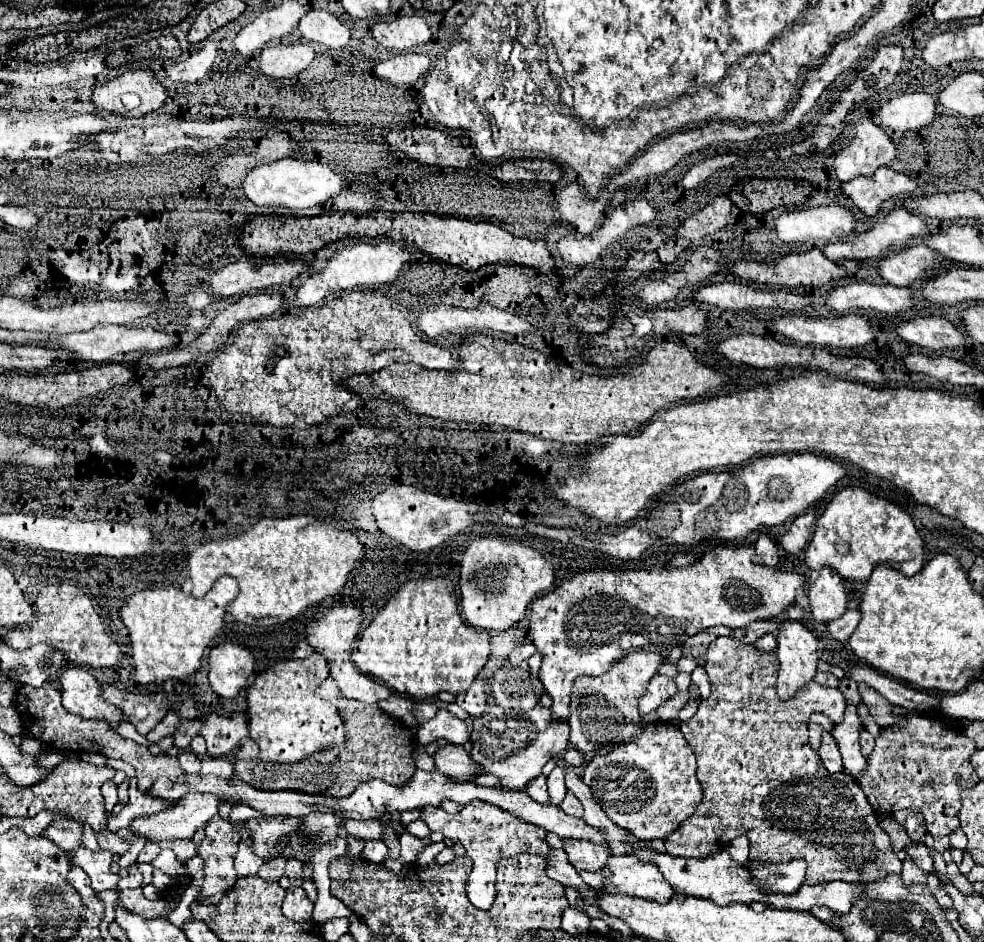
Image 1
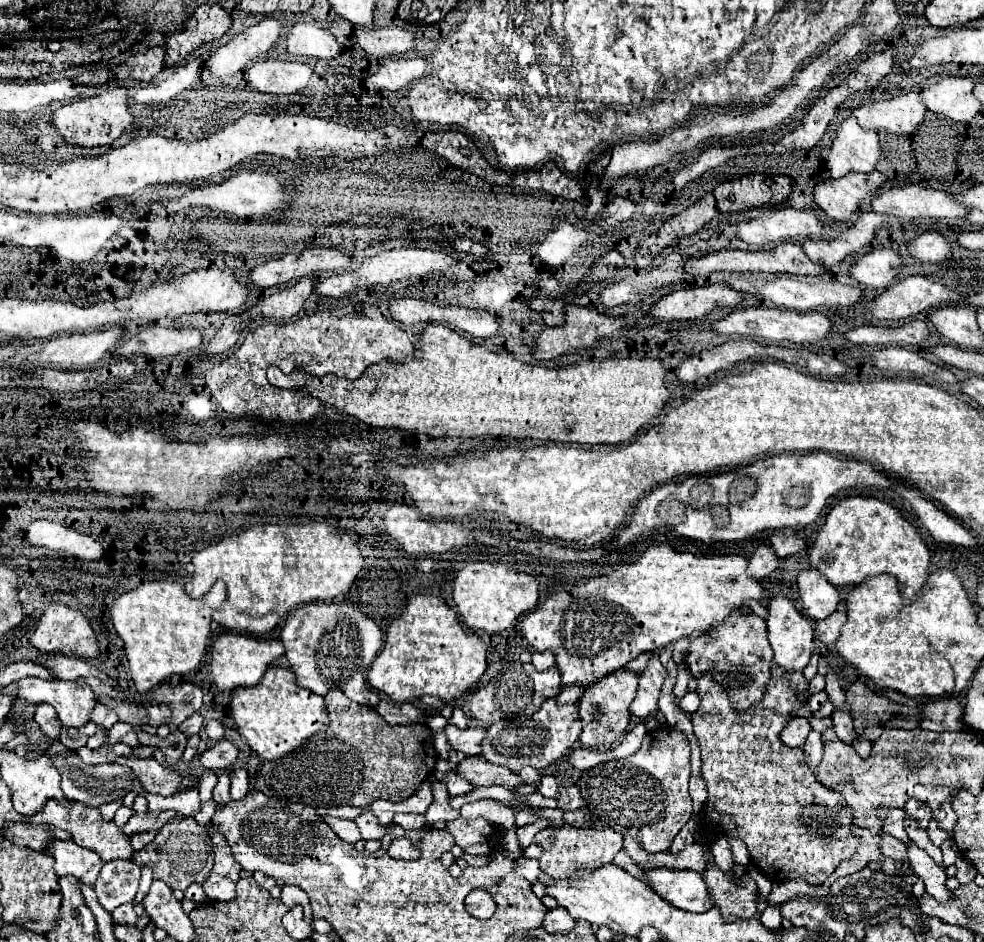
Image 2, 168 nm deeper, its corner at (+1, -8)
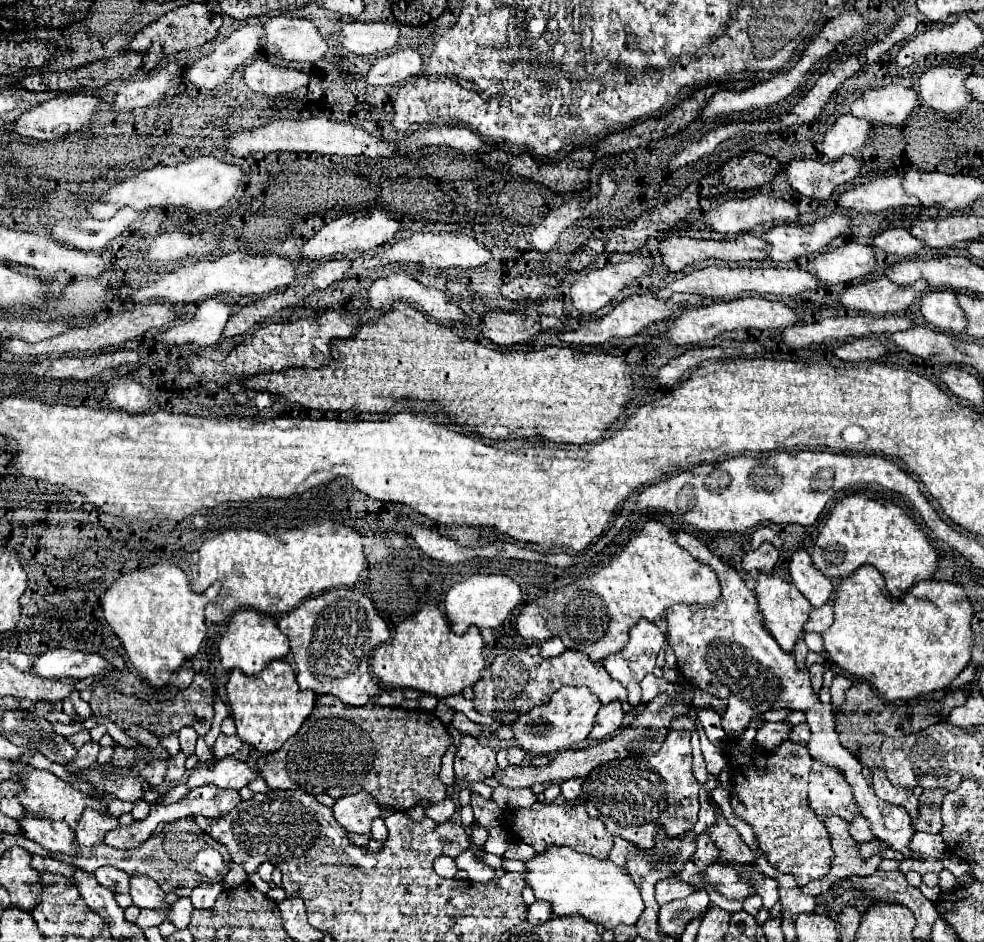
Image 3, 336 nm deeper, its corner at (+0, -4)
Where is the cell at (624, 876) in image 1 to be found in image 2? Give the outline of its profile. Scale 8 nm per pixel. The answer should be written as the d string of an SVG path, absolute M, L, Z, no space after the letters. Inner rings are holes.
M645 868L643 872L649 878L649 886L675 908L701 913L713 906L711 898L707 896L703 876L695 870Z

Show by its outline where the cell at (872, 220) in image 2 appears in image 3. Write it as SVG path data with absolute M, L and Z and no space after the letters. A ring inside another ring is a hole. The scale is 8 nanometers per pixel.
M832 214L812 224L778 224L766 228L762 238L768 242L768 258L774 262L790 262L812 256L828 248L828 242L848 232L848 218Z

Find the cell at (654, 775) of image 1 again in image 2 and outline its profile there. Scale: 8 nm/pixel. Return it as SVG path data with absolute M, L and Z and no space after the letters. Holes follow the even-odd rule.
M661 726L657 730L651 730L645 734L641 748L629 756L629 758L619 758L619 760L609 760L603 764L597 764L589 770L585 770L577 782L583 800L587 802L587 810L613 830L621 834L633 836L637 842L643 844L645 850L649 852L663 852L669 850L673 844L673 838L677 832L689 822L693 814L693 800L689 796L687 784L689 784L689 740L683 732L671 726Z

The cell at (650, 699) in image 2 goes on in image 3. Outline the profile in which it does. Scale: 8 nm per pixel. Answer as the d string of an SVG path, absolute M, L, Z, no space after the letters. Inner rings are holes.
M640 618L640 622L630 628L628 636L630 636L630 640L628 640L626 648L620 650L620 652L616 652L616 654L610 654L608 658L604 658L602 666L606 668L606 672L610 674L610 678L618 680L628 690L628 702L630 702L630 706L640 706L640 694L642 694L640 682L642 682L642 678L646 674L650 674L654 670L656 656L658 656L658 652L662 650L664 642L666 642L666 634L654 622L648 622L648 620Z

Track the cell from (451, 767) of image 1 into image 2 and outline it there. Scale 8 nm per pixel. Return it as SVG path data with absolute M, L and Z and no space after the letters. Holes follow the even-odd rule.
M481 756L463 758L459 762L459 766L457 766L457 774L461 778L465 778L475 788L493 786L493 784L501 784L505 788L513 788L513 786L523 784L519 774L513 774L511 770L505 770L503 766L497 766L497 764L489 764Z

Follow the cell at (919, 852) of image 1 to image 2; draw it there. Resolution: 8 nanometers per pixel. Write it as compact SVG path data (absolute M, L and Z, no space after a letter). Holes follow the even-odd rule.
M881 834L883 836L883 842L881 842L881 852L883 856L891 858L891 860L901 860L903 864L909 864L909 858L907 858L907 846L893 838L891 834Z

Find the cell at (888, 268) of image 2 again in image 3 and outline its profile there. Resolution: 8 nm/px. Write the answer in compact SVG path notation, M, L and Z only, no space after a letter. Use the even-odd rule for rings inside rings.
M846 244L812 258L816 278L826 284L848 284L876 270L874 250L864 244Z

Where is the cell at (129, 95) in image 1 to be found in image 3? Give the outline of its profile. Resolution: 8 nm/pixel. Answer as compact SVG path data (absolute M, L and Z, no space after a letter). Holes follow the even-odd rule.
M58 96L52 100L46 100L26 112L22 112L16 122L12 124L12 130L24 138L34 138L34 140L56 140L56 138L64 138L70 132L76 132L80 128L86 128L92 114L100 112L104 106L104 102L100 98L94 96Z

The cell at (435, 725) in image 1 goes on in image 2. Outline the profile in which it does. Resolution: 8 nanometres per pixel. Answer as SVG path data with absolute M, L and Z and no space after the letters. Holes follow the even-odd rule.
M447 724L443 728L449 744L453 750L457 752L463 752L465 756L477 756L481 752L479 744L481 744L481 738L485 736L485 730L483 728L467 728L467 730L461 730L453 724Z

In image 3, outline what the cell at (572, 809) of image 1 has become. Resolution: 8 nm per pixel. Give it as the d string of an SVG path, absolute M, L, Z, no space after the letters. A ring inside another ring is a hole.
M568 780L566 784L560 784L562 786L562 796L566 800L576 800L578 794L580 794L580 788L582 788L582 780Z

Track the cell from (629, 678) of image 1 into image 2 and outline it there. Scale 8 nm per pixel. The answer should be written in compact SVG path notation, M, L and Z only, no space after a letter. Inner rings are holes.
M621 668L609 676L605 676L603 680L599 680L593 686L587 686L577 702L579 706L579 720L583 724L583 732L579 736L579 742L583 744L583 748L589 750L599 750L599 752L609 752L613 750L623 734L627 734L627 730L631 728L631 712L629 706L637 696L637 684L639 684L641 674L639 672L631 672L627 668Z

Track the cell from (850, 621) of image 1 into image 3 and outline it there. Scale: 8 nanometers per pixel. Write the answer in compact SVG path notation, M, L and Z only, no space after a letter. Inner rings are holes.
M824 604L820 608L812 608L808 622L804 624L804 632L826 632L826 628L830 628L830 622L834 620L834 612L832 612L832 604Z

